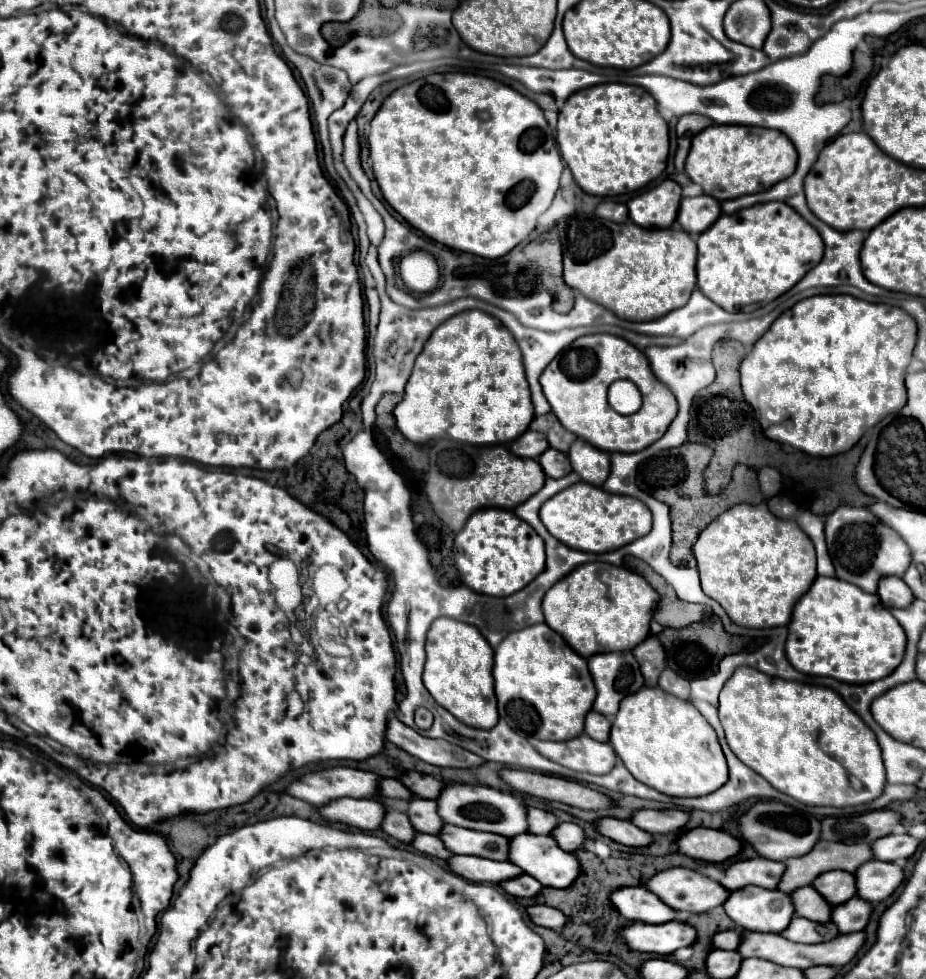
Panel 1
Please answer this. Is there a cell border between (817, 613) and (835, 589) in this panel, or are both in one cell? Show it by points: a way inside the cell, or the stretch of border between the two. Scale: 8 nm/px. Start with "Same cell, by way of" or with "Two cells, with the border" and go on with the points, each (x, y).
Same cell, by way of (820, 613), (844, 598)

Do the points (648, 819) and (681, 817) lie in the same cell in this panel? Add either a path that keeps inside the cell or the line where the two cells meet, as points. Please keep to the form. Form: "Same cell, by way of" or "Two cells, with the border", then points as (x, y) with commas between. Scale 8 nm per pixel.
Same cell, by way of (664, 821)

